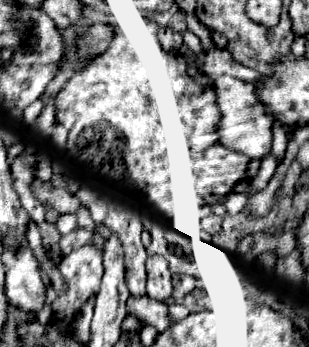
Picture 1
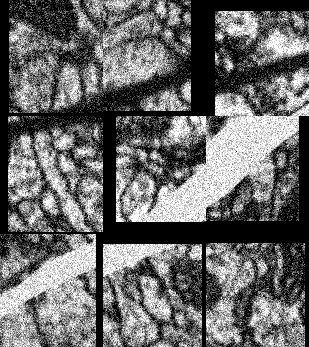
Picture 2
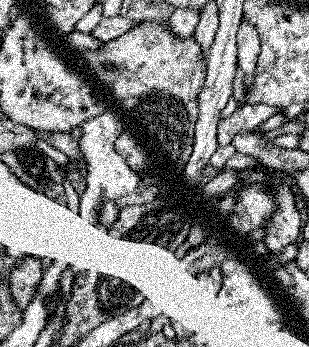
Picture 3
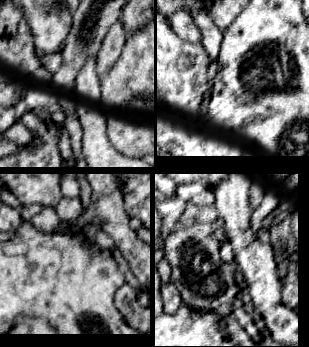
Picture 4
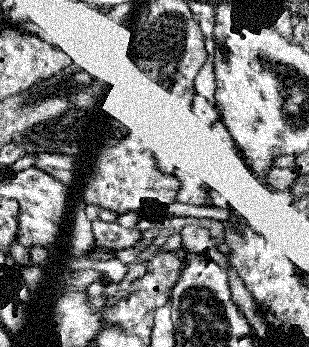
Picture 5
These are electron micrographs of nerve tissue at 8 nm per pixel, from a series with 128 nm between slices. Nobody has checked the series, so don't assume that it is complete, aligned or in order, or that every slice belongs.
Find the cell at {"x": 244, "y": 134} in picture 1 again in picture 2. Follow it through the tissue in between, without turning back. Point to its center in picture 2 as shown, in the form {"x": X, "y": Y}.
{"x": 229, "y": 107}

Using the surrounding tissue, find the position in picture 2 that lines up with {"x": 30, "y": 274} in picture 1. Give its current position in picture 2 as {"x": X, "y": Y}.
{"x": 11, "y": 274}

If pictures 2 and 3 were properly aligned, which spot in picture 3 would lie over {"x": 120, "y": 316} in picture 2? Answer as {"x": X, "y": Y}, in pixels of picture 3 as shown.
{"x": 225, "y": 265}

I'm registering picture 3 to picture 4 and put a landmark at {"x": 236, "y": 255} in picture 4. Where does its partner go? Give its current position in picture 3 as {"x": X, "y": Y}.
{"x": 83, "y": 275}

